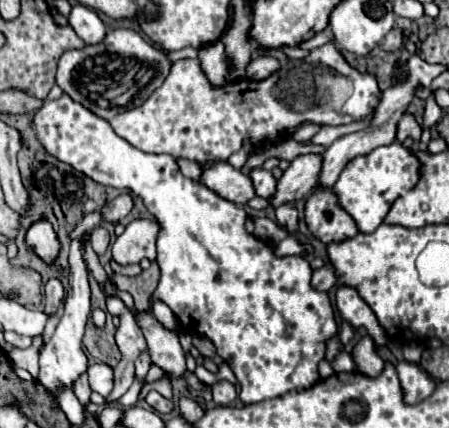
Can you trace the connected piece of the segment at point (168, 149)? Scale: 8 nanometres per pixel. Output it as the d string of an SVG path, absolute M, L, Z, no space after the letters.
M329 42L327 46L311 50L311 54L303 60L291 60L287 66L281 66L279 72L269 76L267 80L255 82L255 80L241 80L233 82L221 90L215 90L209 86L209 80L205 78L199 60L183 58L171 64L171 72L167 74L167 80L161 88L157 88L145 104L139 108L131 108L115 118L111 118L113 130L125 138L129 144L143 152L165 152L171 156L189 158L197 164L203 164L205 160L227 160L233 152L237 152L245 138L257 140L271 140L279 142L283 136L291 136L293 130L303 122L315 122L315 124L351 124L355 120L365 118L371 114L375 104L379 102L379 88L371 74L361 74L355 68L351 68L341 52L337 50L335 42Z

